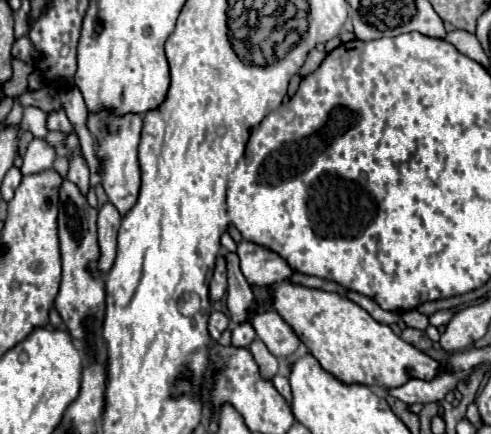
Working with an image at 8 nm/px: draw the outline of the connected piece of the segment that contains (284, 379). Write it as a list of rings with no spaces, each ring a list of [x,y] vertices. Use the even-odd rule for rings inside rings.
[[[280,372],[280,374],[276,374],[274,376],[274,380],[272,380],[272,384],[274,384],[274,388],[290,402],[292,400],[292,394],[290,394],[290,384],[288,384],[288,376],[284,376],[284,372]]]

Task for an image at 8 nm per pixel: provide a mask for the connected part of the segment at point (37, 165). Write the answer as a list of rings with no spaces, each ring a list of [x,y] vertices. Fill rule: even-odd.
[[[34,138],[26,150],[22,174],[36,174],[48,170],[52,168],[54,160],[56,160],[56,150],[44,138]]]

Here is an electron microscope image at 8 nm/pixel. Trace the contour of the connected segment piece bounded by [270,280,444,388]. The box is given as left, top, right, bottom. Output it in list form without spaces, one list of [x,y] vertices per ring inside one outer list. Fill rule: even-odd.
[[[290,280],[276,282],[270,288],[274,310],[296,332],[322,368],[346,384],[392,388],[402,386],[408,378],[434,378],[444,368],[440,362],[396,336],[390,326],[376,322],[366,310],[346,296],[306,288]]]

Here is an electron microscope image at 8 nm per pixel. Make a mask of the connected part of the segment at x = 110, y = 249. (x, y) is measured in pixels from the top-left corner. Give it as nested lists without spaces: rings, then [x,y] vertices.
[[[106,202],[98,210],[98,242],[100,242],[100,260],[98,260],[98,270],[108,272],[112,268],[112,262],[116,258],[116,230],[120,228],[122,216],[112,206],[112,202]]]

